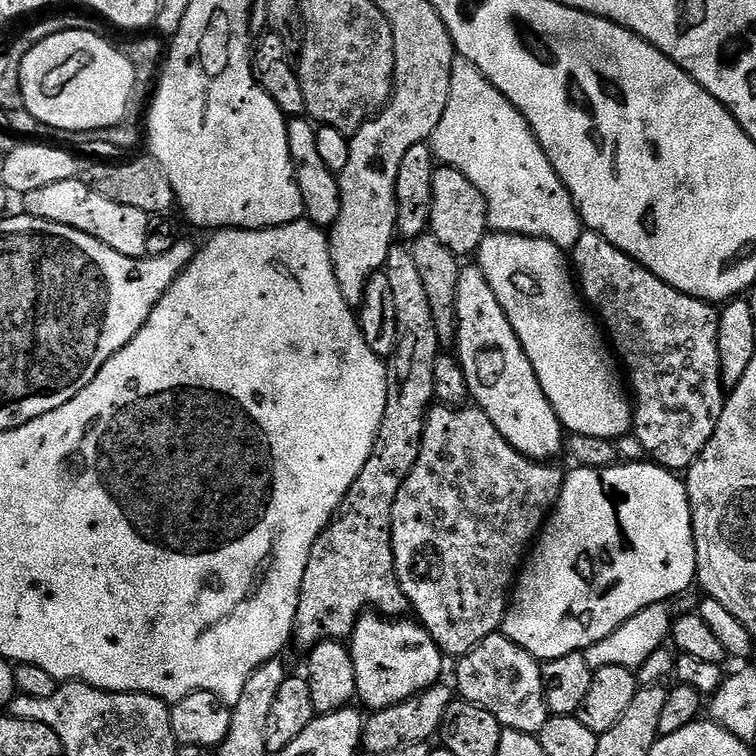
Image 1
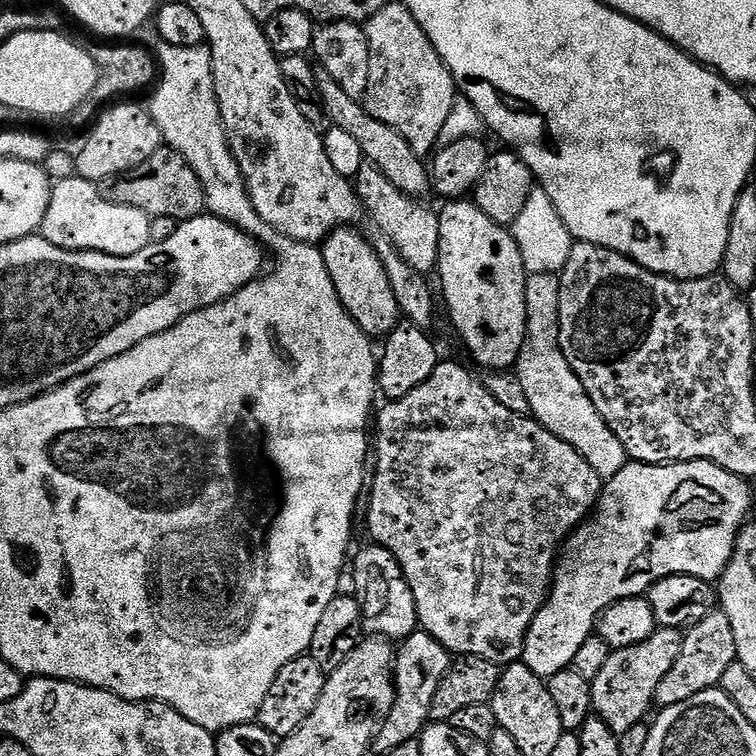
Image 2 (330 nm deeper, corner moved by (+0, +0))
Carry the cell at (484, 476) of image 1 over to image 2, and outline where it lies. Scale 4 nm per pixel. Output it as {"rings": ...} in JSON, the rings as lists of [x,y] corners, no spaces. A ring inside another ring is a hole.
{"rings":[[[437,363],[434,374],[430,374],[430,378],[426,378],[426,382],[422,382],[422,386],[418,386],[414,390],[410,390],[410,394],[406,394],[406,398],[398,398],[397,400],[387,401],[383,405],[385,408],[381,410],[375,417],[376,428],[374,424],[374,438],[376,434],[376,473],[370,476],[370,492],[372,494],[368,498],[368,532],[373,536],[375,543],[382,548],[388,548],[390,554],[394,554],[394,558],[400,563],[402,574],[406,578],[406,582],[410,586],[410,594],[414,594],[414,602],[416,603],[416,613],[420,619],[419,627],[425,632],[429,632],[441,646],[447,648],[449,653],[461,656],[477,656],[483,660],[488,660],[491,664],[497,666],[507,666],[515,664],[523,657],[524,640],[528,637],[528,628],[534,622],[534,618],[538,614],[538,610],[544,605],[548,598],[548,593],[552,587],[552,574],[558,559],[558,553],[565,540],[572,535],[572,531],[580,527],[585,520],[588,519],[590,513],[595,509],[597,500],[600,499],[602,491],[602,477],[599,476],[590,466],[590,462],[586,462],[586,458],[582,458],[582,454],[578,454],[578,450],[574,450],[574,446],[570,446],[562,438],[558,438],[549,428],[543,428],[540,421],[531,415],[523,416],[506,409],[501,402],[487,389],[479,379],[475,380],[466,369],[460,364],[444,364]]]}

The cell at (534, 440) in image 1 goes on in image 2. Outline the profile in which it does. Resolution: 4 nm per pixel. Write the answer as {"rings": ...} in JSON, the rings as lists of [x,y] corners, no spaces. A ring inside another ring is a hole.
{"rings":[[[461,198],[443,206],[438,212],[438,277],[443,307],[444,304],[448,307],[448,316],[465,350],[484,370],[511,369],[528,337],[526,282],[529,273],[524,270],[518,242],[505,225],[486,218],[471,199]]]}

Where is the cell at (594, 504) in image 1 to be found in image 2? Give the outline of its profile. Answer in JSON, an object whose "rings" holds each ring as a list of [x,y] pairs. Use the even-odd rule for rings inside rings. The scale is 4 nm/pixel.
{"rings":[[[695,460],[694,462],[682,462],[681,464],[637,464],[628,462],[625,463],[622,470],[618,470],[618,474],[607,477],[594,511],[580,527],[572,531],[572,535],[564,541],[558,553],[548,598],[538,610],[534,622],[528,628],[528,637],[524,640],[523,664],[530,666],[530,670],[534,670],[534,674],[545,678],[575,665],[578,650],[582,650],[582,642],[589,640],[597,631],[600,615],[610,606],[614,606],[614,602],[634,598],[635,596],[644,596],[652,589],[654,582],[658,582],[662,578],[690,574],[694,578],[702,578],[713,582],[719,581],[732,557],[732,551],[736,545],[736,535],[740,533],[740,529],[744,527],[750,516],[748,511],[752,508],[752,488],[748,484],[751,483],[745,477],[736,476],[730,470],[726,470],[709,460]]]}

